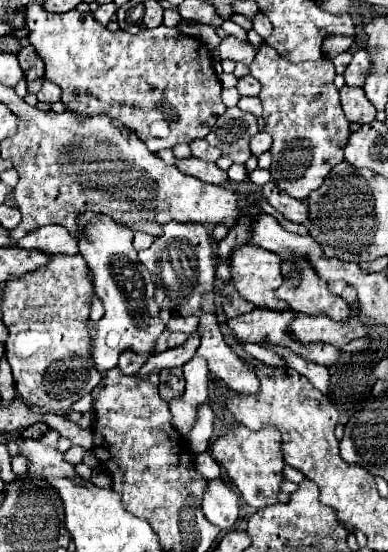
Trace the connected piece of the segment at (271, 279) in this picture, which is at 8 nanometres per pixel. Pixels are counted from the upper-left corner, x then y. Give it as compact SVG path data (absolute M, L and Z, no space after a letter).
M245 243L241 247L237 247L231 253L231 277L233 277L233 285L235 289L241 293L241 297L245 297L247 301L255 303L255 307L267 307L267 309L289 309L285 303L281 303L281 299L275 295L277 287L283 283L283 275L281 275L281 259L279 255L273 255L261 247L255 247L253 243Z

